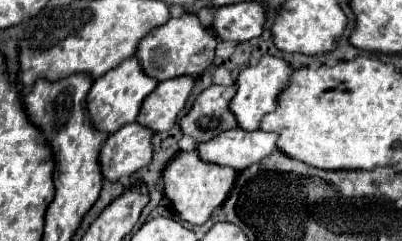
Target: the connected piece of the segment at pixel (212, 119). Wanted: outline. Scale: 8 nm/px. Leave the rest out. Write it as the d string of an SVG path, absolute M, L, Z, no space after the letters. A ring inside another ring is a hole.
M211 85L205 89L197 97L191 111L181 119L181 131L191 135L197 143L205 143L229 129L235 129L237 119L229 107L235 93L235 87L223 85Z

